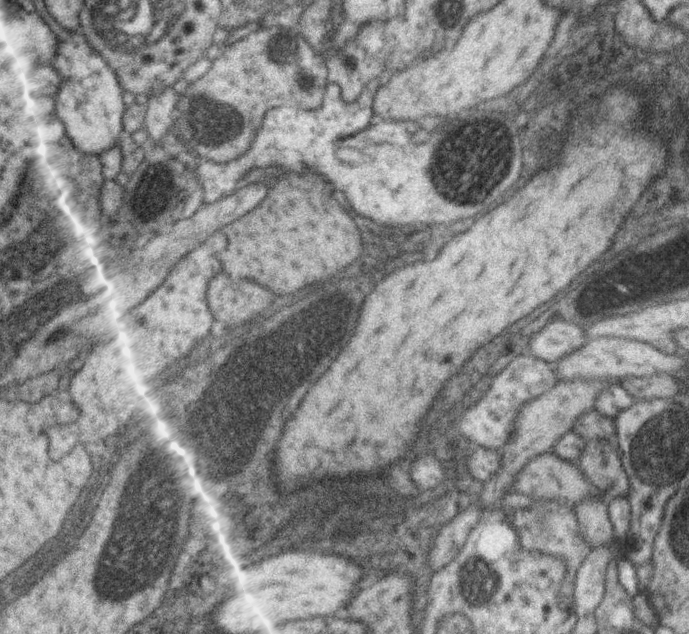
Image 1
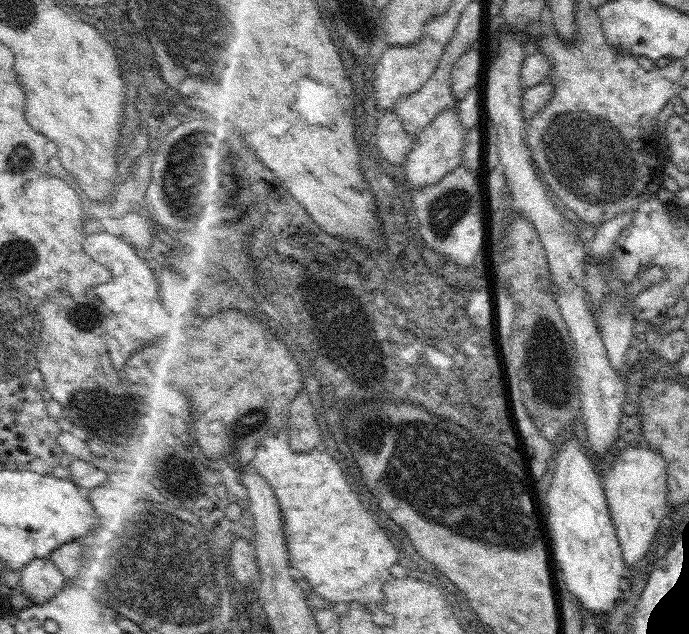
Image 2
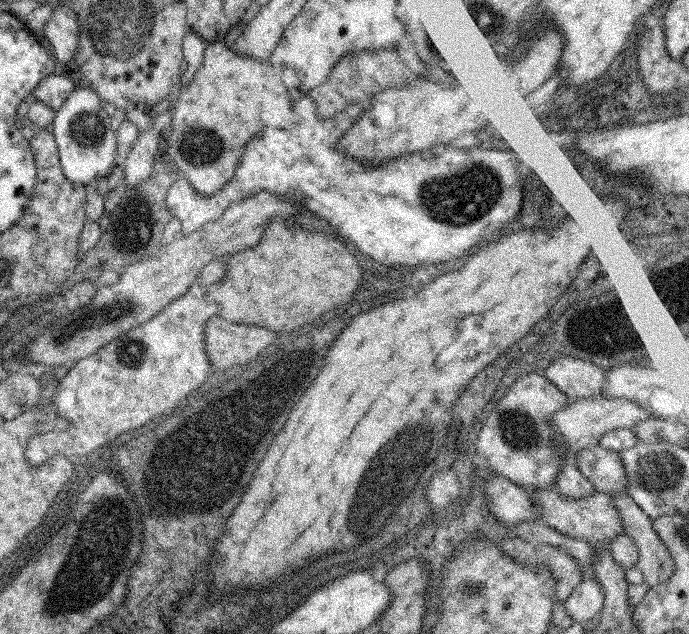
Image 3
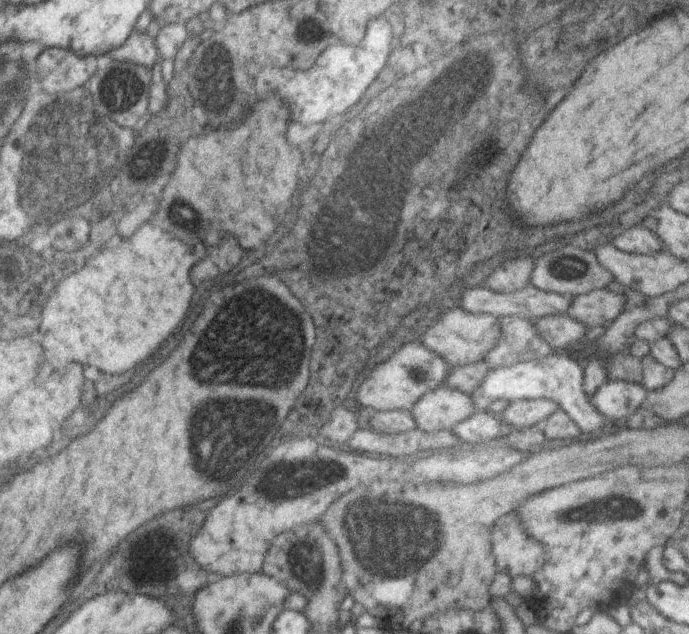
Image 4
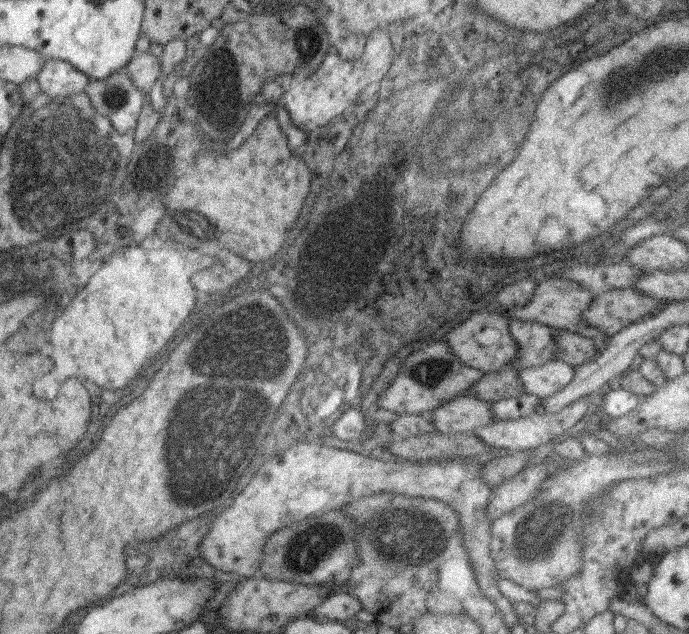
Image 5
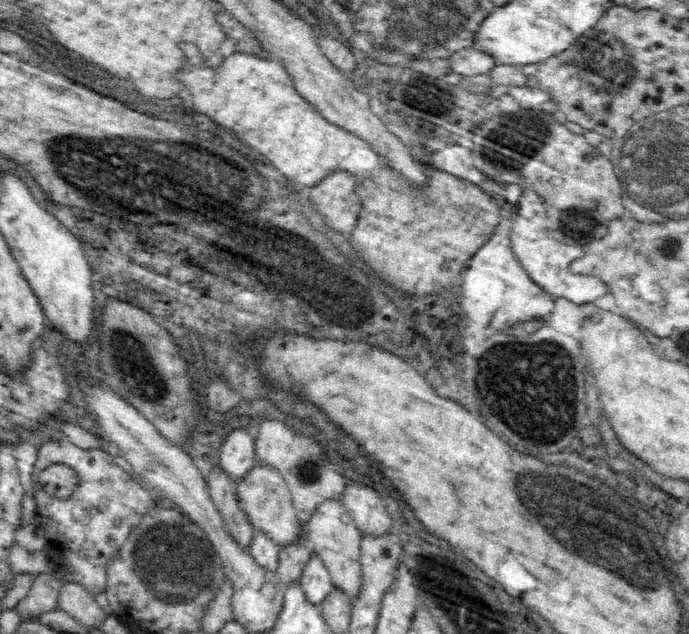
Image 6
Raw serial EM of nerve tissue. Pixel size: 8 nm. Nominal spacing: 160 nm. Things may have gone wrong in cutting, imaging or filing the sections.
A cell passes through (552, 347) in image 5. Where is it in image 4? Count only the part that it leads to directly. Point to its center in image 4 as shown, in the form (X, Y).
(521, 342)

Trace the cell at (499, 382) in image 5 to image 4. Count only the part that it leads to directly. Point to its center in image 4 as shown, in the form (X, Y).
(468, 378)

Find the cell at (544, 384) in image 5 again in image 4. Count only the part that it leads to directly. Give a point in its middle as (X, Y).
(559, 377)

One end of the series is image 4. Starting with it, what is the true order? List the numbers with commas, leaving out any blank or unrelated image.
4, 5, 2, 6, 1, 3

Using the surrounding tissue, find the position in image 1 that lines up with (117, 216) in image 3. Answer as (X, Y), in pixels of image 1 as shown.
(133, 200)

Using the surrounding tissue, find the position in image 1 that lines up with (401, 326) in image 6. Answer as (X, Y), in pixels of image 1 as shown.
(370, 252)

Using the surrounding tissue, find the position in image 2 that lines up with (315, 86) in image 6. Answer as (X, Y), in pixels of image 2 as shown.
(289, 534)

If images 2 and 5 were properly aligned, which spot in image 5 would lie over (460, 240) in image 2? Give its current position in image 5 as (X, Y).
(431, 399)

